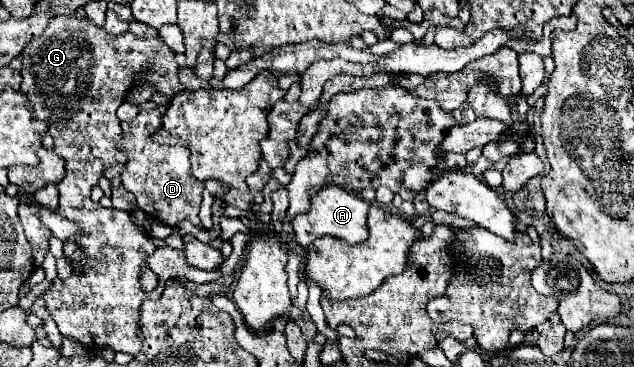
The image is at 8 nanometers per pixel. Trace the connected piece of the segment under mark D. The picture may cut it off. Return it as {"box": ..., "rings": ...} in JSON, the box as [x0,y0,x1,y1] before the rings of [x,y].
{"box":[120,110,204,228],"rings":[[[140,110],[136,118],[122,122],[122,138],[120,148],[126,150],[128,162],[122,172],[122,186],[136,196],[138,208],[142,208],[148,216],[178,226],[184,220],[190,220],[194,226],[204,228],[198,216],[204,182],[196,180],[190,174],[190,156],[186,146],[162,146],[152,140],[152,134],[160,128],[160,110]]]}

